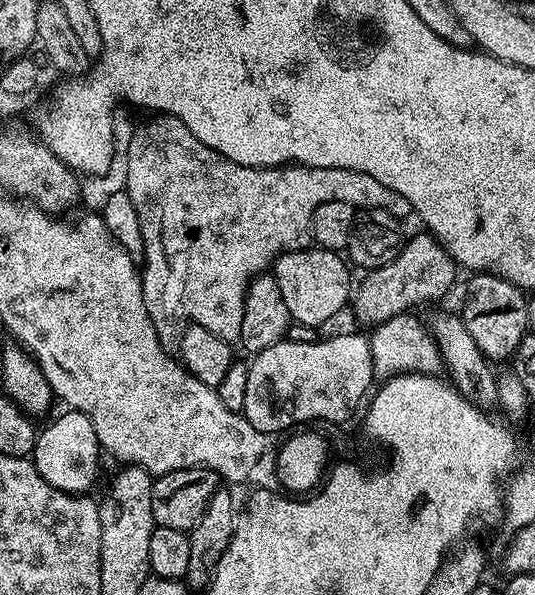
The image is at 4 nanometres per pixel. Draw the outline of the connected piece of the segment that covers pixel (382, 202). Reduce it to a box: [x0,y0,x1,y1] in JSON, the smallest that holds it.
[124,115,411,343]

